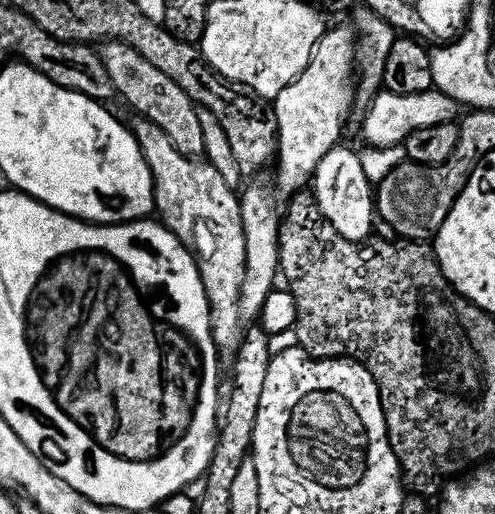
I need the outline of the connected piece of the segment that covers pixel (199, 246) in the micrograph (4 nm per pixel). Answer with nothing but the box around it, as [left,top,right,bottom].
[129,115,245,349]

